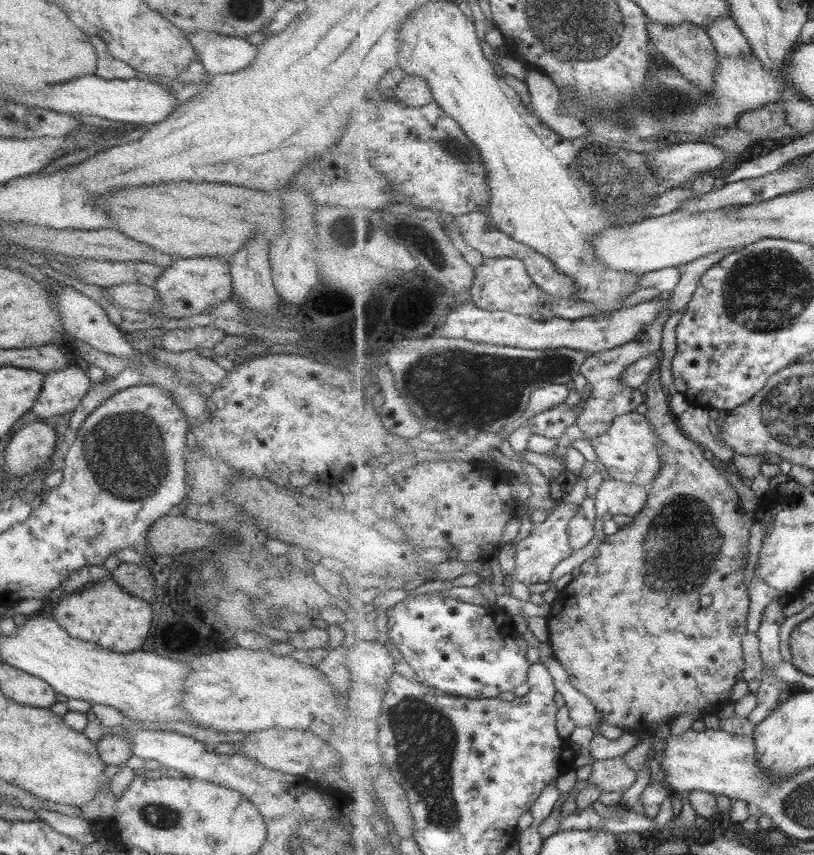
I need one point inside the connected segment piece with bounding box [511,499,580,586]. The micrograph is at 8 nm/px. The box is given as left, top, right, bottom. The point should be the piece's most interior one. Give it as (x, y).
(547, 544)

